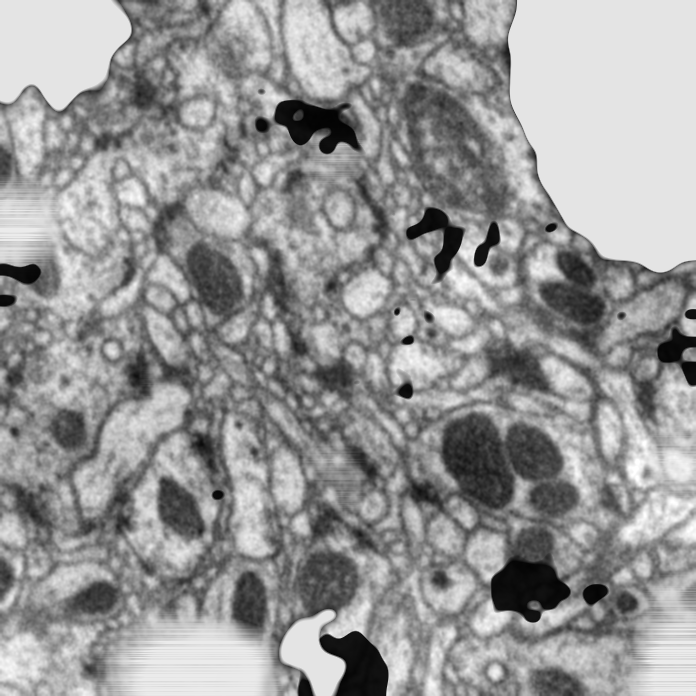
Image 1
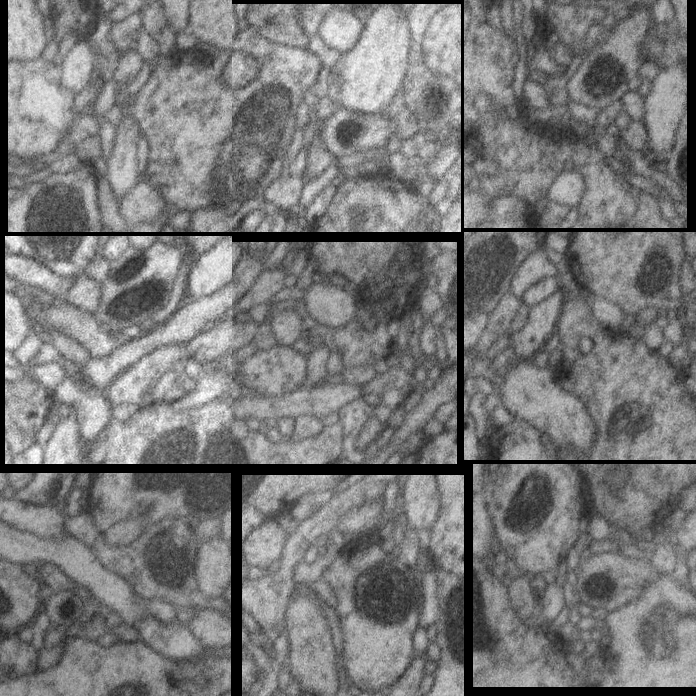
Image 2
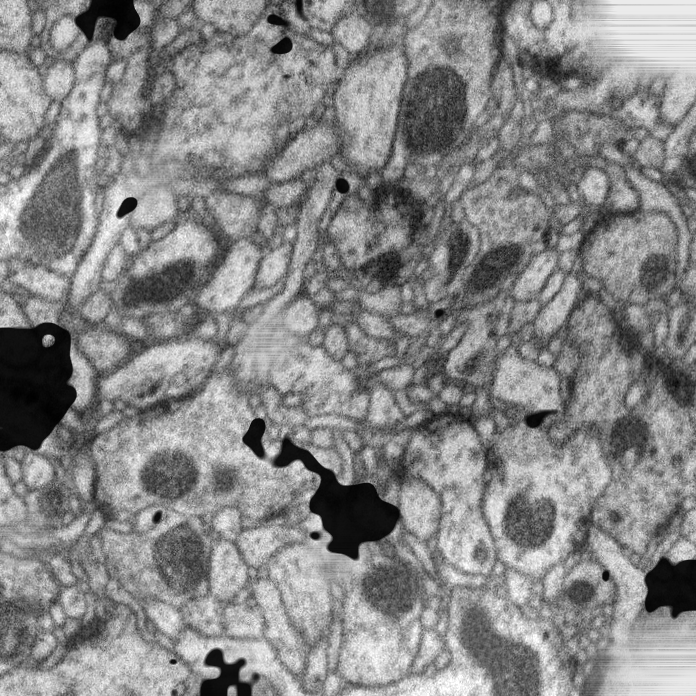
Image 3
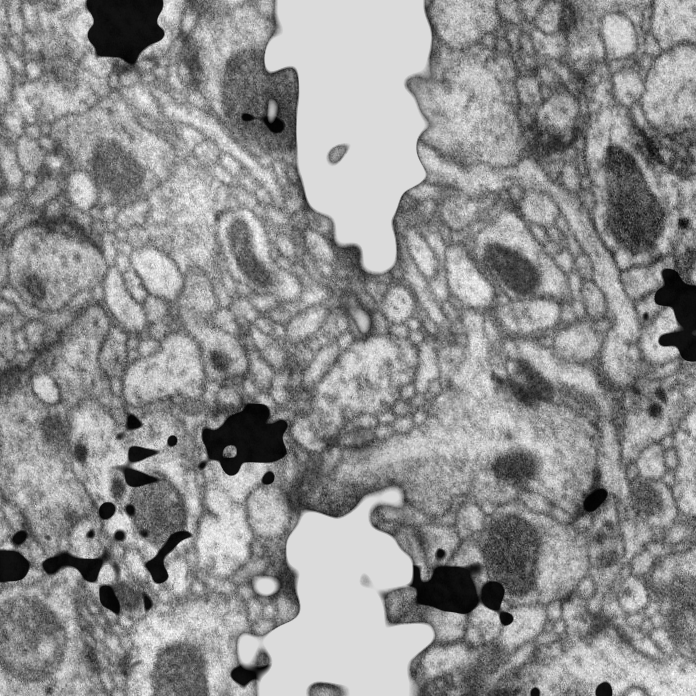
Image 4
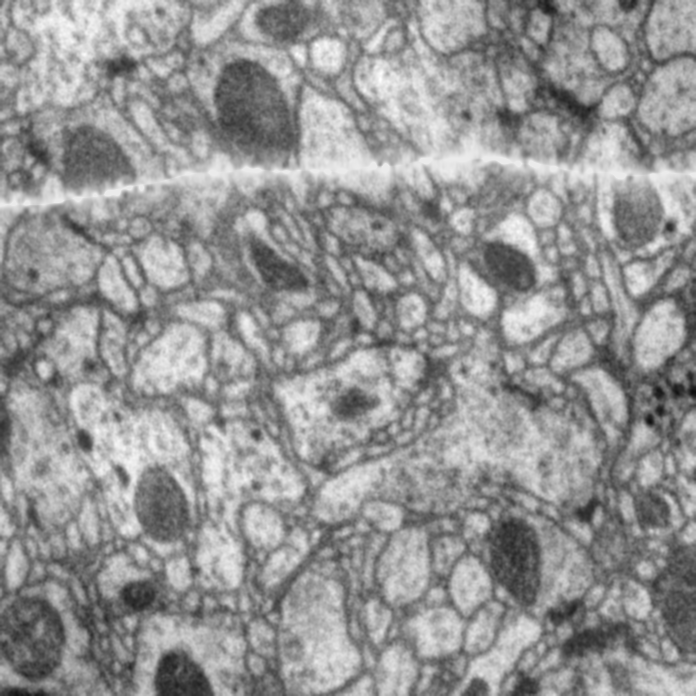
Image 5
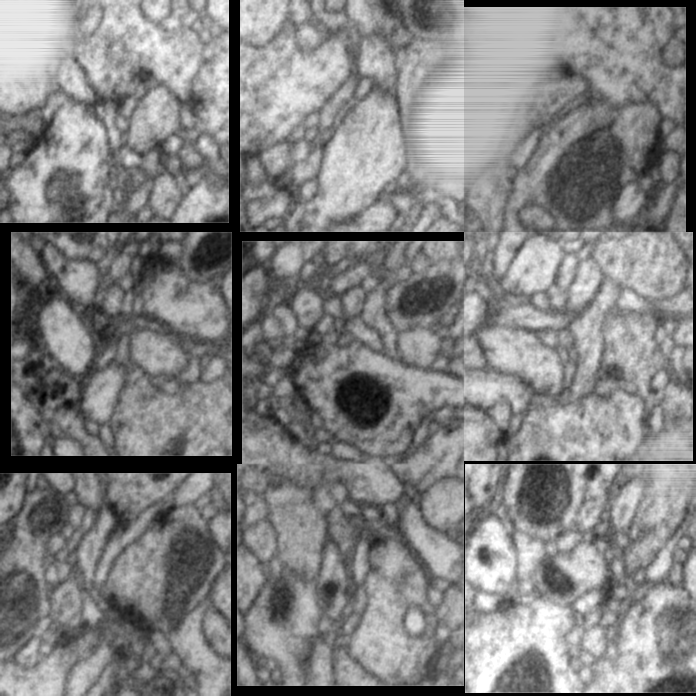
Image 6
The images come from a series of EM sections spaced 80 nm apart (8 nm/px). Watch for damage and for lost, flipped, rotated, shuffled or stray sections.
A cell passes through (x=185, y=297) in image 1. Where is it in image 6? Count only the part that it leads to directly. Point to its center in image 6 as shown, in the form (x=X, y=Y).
(x=533, y=267)

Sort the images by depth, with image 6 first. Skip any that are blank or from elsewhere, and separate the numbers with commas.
6, 5, 4, 3, 2, 1

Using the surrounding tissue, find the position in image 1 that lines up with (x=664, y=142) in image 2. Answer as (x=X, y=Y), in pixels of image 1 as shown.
(x=21, y=146)

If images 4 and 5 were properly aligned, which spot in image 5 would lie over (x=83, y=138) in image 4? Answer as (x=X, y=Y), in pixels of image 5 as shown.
(x=74, y=136)

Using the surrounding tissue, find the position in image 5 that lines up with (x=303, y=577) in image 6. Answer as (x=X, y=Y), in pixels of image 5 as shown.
(x=403, y=593)

